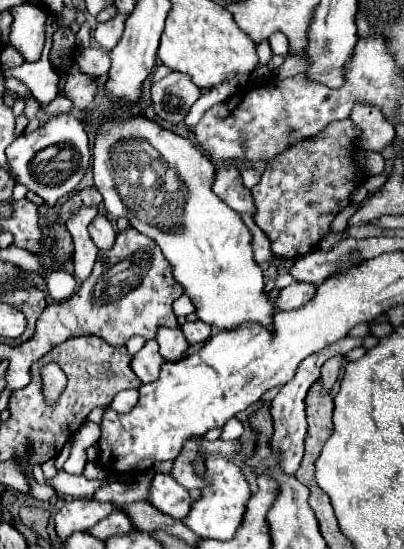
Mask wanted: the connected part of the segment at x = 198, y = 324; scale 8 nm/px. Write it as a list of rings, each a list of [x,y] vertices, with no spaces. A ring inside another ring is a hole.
[[[200,319],[194,321],[194,323],[186,321],[182,325],[182,331],[184,331],[184,335],[186,335],[186,339],[188,339],[190,345],[194,345],[198,341],[206,341],[210,337],[210,325],[204,323],[204,321],[200,321]]]

